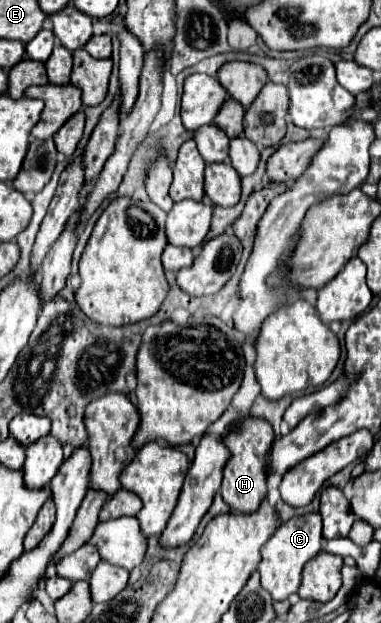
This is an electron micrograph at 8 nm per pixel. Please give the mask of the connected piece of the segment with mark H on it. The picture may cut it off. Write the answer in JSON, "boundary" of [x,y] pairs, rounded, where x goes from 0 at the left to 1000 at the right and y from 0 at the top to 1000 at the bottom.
{"boundary":[[[651,669],[635,676],[635,685],[625,685],[625,692],[604,698],[604,705],[593,705],[593,714],[604,717],[609,734],[604,734],[604,743],[593,743],[577,795],[609,820],[672,823],[682,817],[682,807],[703,798],[703,782],[698,782],[698,769],[709,762],[703,759],[703,727],[714,721],[719,701],[724,698],[709,679],[677,669]]]}

